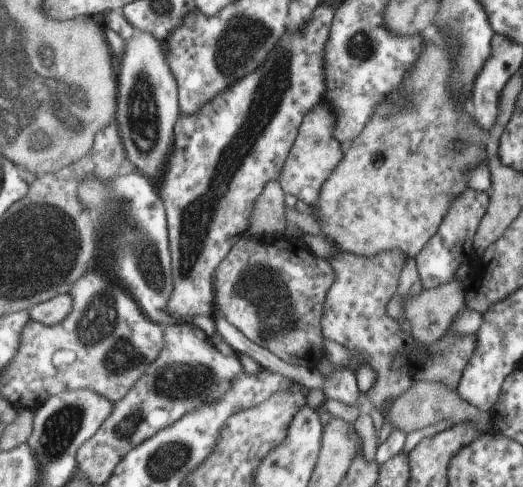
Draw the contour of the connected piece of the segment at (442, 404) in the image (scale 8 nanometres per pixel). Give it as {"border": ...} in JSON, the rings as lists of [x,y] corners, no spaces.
{"border":[[[415,380],[410,388],[407,388],[392,401],[387,413],[387,420],[392,429],[398,429],[403,434],[427,427],[427,425],[435,425],[439,421],[445,421],[445,419],[451,421],[451,427],[461,423],[472,424],[476,426],[479,434],[489,429],[489,422],[491,421],[490,413],[479,411],[475,406],[463,401],[456,394],[455,389],[452,390],[441,382],[427,380]]]}

